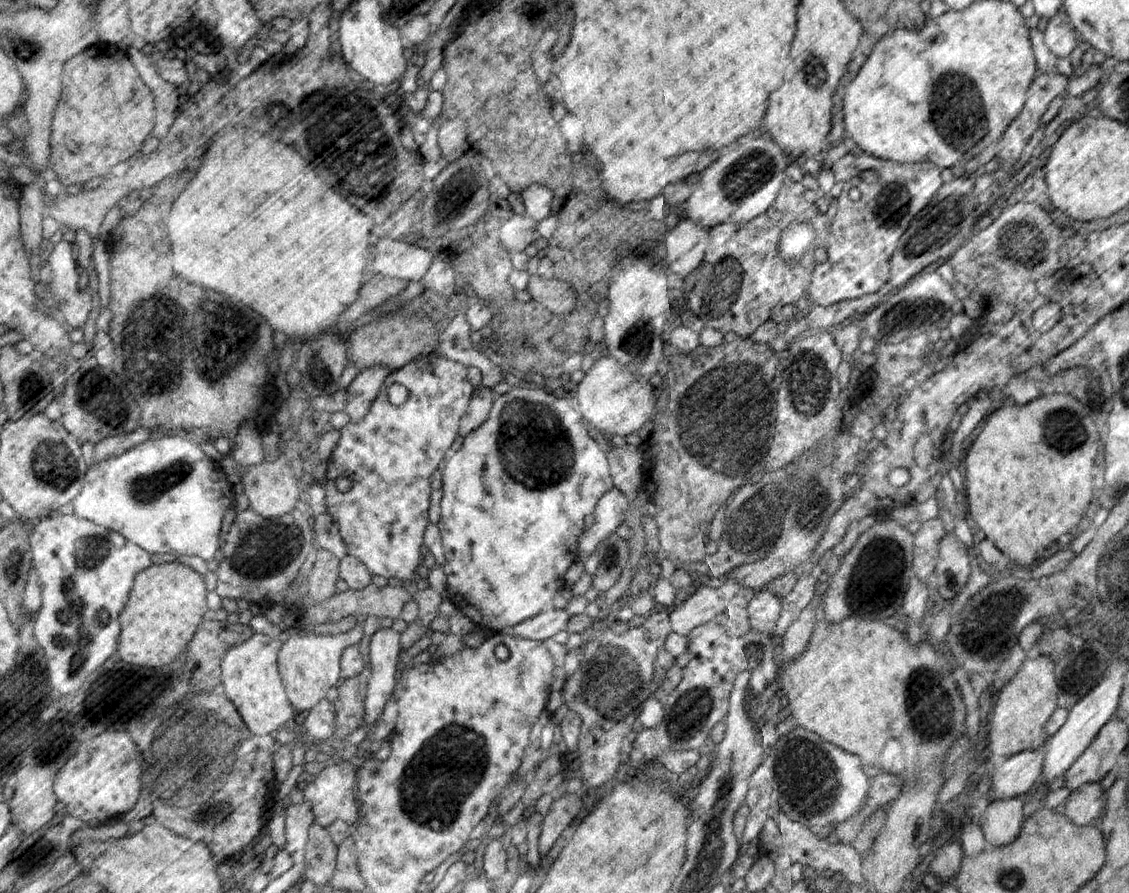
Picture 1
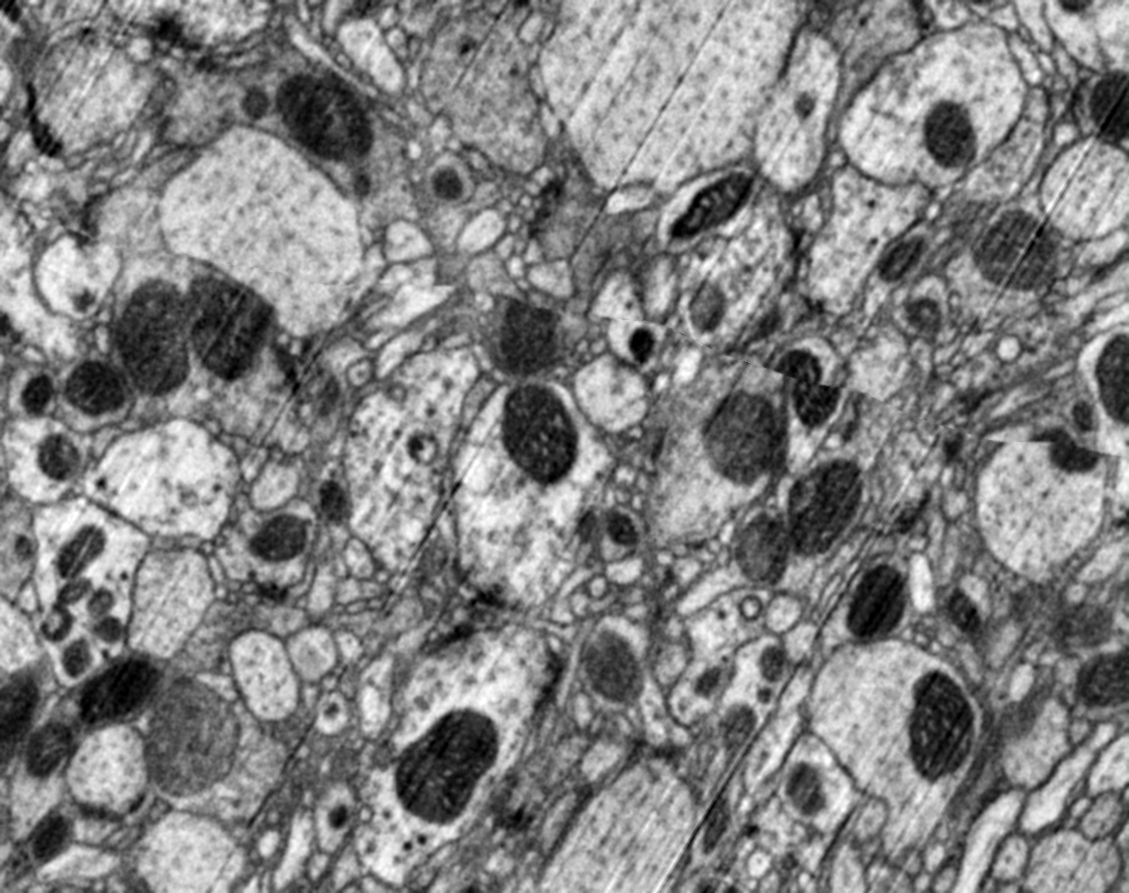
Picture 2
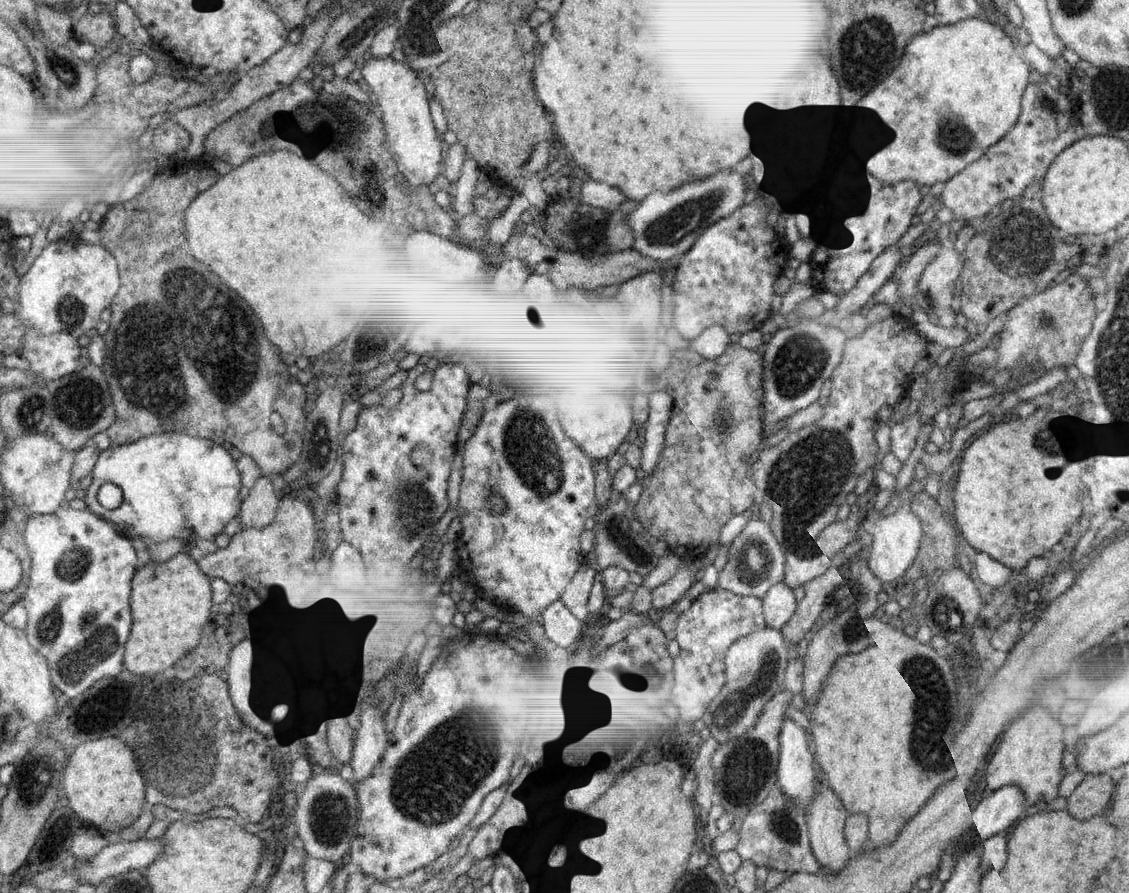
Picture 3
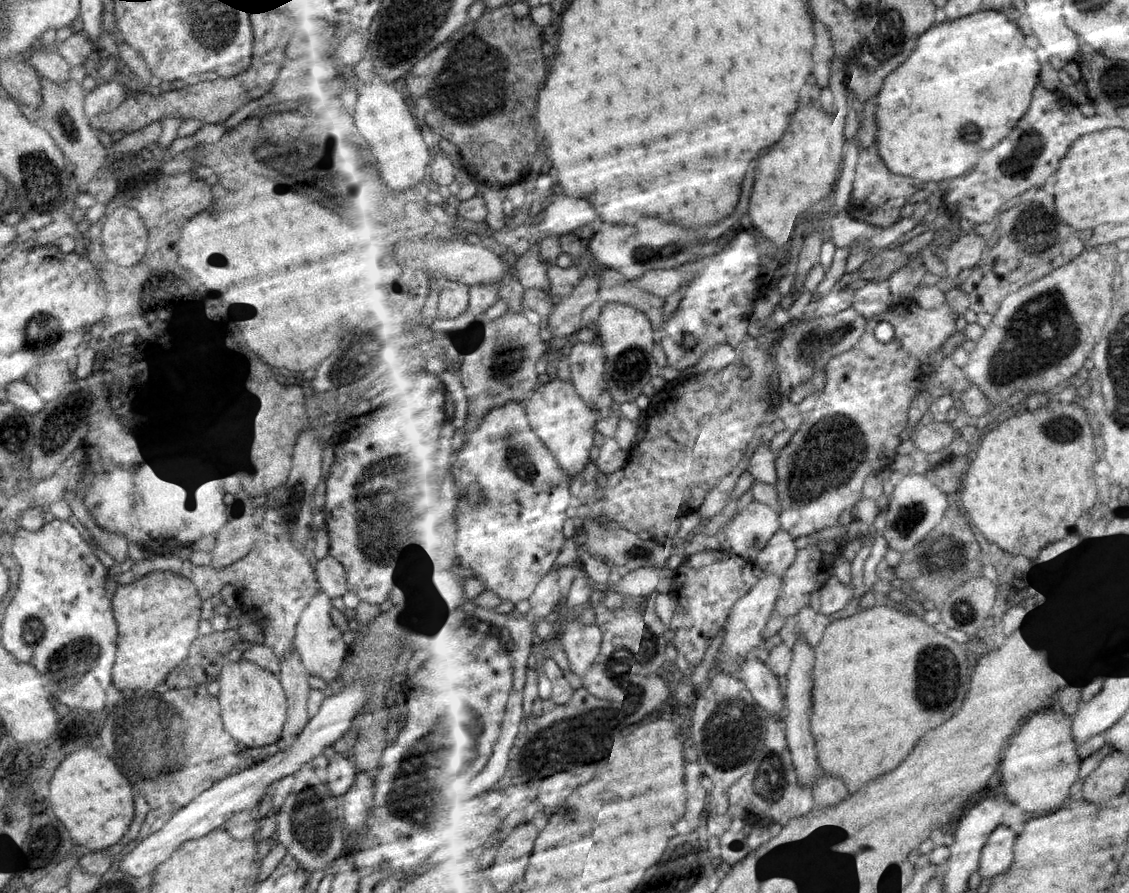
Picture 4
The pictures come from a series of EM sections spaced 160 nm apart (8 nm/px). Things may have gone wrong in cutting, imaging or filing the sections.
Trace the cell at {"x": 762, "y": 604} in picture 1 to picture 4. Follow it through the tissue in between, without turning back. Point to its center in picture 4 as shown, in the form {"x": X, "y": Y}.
{"x": 779, "y": 554}

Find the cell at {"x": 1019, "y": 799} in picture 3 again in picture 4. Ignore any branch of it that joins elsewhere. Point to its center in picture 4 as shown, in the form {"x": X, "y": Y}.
{"x": 963, "y": 859}

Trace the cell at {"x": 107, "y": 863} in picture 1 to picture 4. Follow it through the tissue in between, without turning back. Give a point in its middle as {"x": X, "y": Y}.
{"x": 200, "y": 890}

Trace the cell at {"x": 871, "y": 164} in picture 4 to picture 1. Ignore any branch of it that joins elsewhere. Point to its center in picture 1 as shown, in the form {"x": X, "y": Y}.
{"x": 864, "y": 232}

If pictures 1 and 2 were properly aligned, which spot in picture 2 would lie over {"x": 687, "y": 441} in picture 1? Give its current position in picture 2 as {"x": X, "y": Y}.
{"x": 701, "y": 460}

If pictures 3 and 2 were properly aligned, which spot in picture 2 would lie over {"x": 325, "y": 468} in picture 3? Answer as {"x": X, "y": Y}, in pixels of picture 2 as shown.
{"x": 327, "y": 458}

